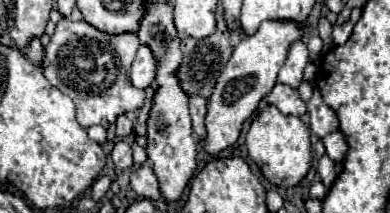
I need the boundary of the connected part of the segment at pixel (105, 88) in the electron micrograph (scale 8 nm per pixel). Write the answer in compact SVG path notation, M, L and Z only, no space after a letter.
M62 18L56 24L56 32L50 44L44 48L42 70L52 86L68 94L76 104L76 120L80 126L88 128L100 124L108 128L116 122L120 114L134 112L142 108L146 92L130 84L130 66L134 62L140 42L136 34L104 34L98 32L88 22L72 22Z

